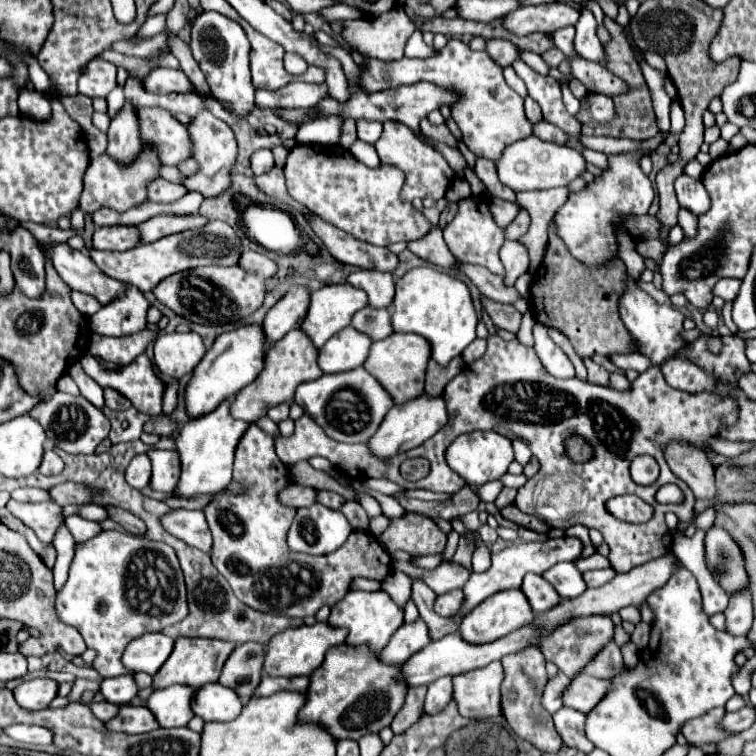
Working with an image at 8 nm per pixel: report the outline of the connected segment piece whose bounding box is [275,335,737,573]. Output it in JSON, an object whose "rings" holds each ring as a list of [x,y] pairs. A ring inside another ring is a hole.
{"rings":[[[489,335],[487,343],[487,353],[481,357],[481,361],[467,365],[455,379],[447,383],[443,395],[449,409],[449,423],[423,445],[391,459],[379,459],[363,443],[349,445],[331,441],[311,417],[303,415],[295,421],[295,431],[291,437],[279,435],[275,439],[275,453],[286,466],[319,456],[329,459],[334,467],[351,479],[385,478],[403,485],[405,489],[457,493],[465,485],[465,481],[447,465],[445,449],[461,433],[493,429],[501,435],[507,435],[509,439],[523,439],[541,463],[539,473],[517,491],[515,505],[523,513],[535,515],[547,521],[551,527],[567,529],[575,523],[581,523],[585,527],[601,531],[605,543],[611,549],[609,563],[617,573],[625,573],[635,565],[649,563],[667,555],[671,551],[673,535],[665,525],[665,513],[693,509],[695,497],[691,489],[683,481],[679,481],[679,477],[675,477],[667,467],[663,459],[663,445],[673,439],[685,439],[705,453],[711,453],[705,447],[705,439],[715,437],[719,425],[735,423],[735,401],[711,397],[709,393],[689,395],[683,391],[675,391],[663,381],[663,375],[655,367],[649,367],[645,373],[641,373],[631,383],[631,391],[591,385],[589,381],[579,381],[577,377],[563,381],[551,377],[549,373],[543,373],[543,365],[539,365],[535,351],[521,345],[517,339],[503,341],[497,335]],[[569,435],[585,437],[593,445],[595,457],[587,463],[571,463],[565,455],[565,439]],[[639,455],[651,455],[661,467],[657,483],[649,487],[639,487],[629,477],[629,465]],[[405,457],[427,457],[431,461],[429,477],[415,483],[405,481],[399,475],[399,465],[401,461],[405,461]],[[665,483],[675,483],[683,491],[685,497],[681,503],[661,505],[655,501],[657,489]],[[627,493],[633,493],[655,507],[655,517],[649,523],[635,525],[619,521],[611,513],[603,513],[605,501],[615,495]]]}

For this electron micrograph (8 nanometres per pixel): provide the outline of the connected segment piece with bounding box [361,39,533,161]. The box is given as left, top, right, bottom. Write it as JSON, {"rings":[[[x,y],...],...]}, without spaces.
{"rings":[[[449,39],[449,43],[429,59],[401,59],[391,63],[367,59],[367,69],[363,69],[361,77],[363,89],[369,93],[395,89],[399,85],[413,85],[419,81],[431,81],[435,85],[443,85],[445,89],[459,89],[459,93],[463,93],[463,101],[459,101],[451,113],[453,121],[461,129],[463,143],[477,157],[495,161],[507,145],[533,135],[531,121],[523,111],[523,97],[505,83],[501,67],[495,65],[485,51],[471,51],[459,39]]]}

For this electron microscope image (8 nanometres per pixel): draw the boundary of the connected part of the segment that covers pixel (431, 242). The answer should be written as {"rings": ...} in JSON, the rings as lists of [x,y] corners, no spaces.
{"rings":[[[433,229],[429,237],[423,237],[423,241],[407,243],[407,249],[433,265],[455,269],[455,259],[451,257],[451,253],[447,253],[447,245],[441,237],[441,229]]]}

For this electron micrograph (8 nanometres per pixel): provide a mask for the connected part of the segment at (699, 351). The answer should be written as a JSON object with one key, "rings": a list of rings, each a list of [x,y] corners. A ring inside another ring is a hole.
{"rings":[[[739,335],[723,337],[723,351],[719,355],[711,355],[703,339],[695,341],[689,347],[689,357],[699,363],[699,367],[731,381],[733,385],[737,383],[737,371],[749,371],[749,361],[745,357],[745,339]]]}

